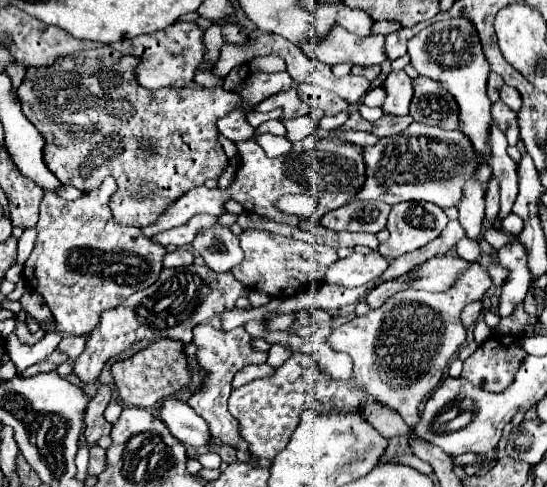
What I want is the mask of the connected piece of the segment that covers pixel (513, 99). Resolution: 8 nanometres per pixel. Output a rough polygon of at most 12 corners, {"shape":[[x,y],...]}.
{"shape":[[509,85],[501,87],[501,101],[513,111],[521,107],[521,93]]}

